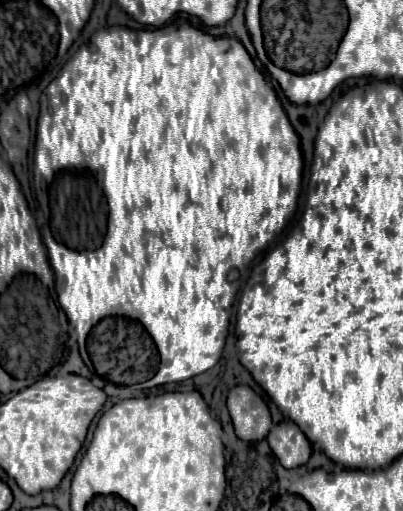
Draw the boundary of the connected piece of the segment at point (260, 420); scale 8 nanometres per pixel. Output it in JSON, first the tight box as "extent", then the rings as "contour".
{"extent":[228,384,272,442],"contour":[[[240,384],[228,392],[228,410],[238,438],[254,442],[268,436],[272,426],[270,408],[250,386]]]}

